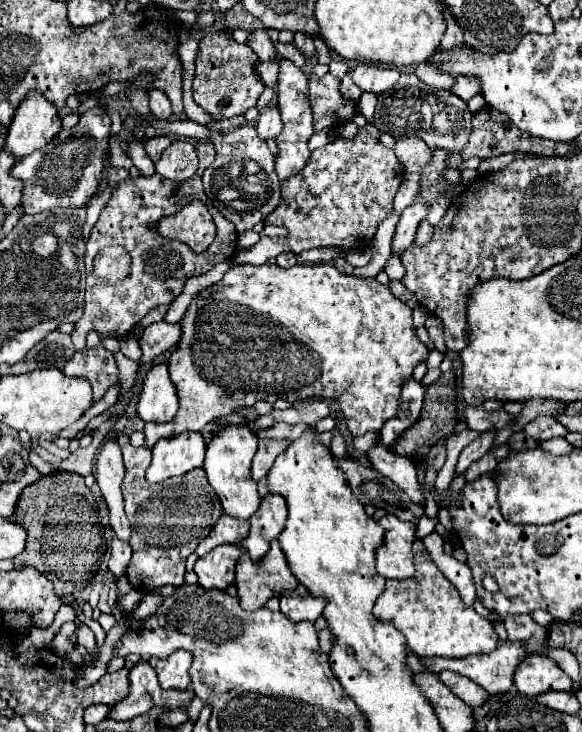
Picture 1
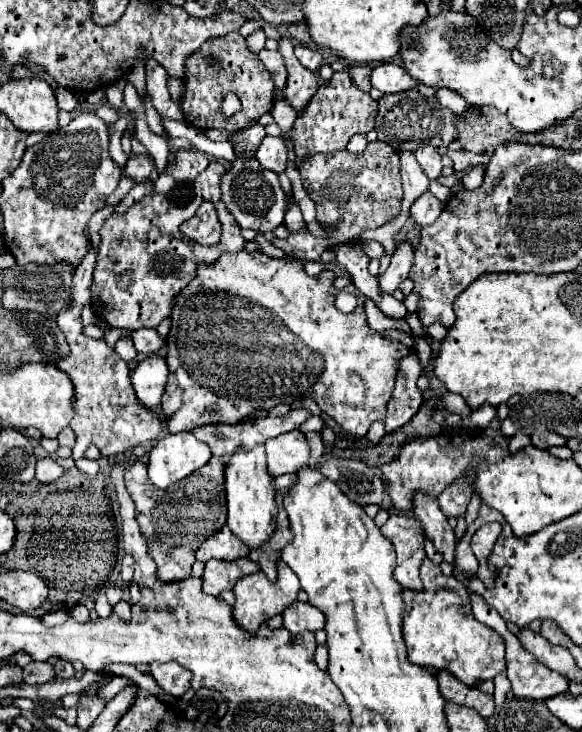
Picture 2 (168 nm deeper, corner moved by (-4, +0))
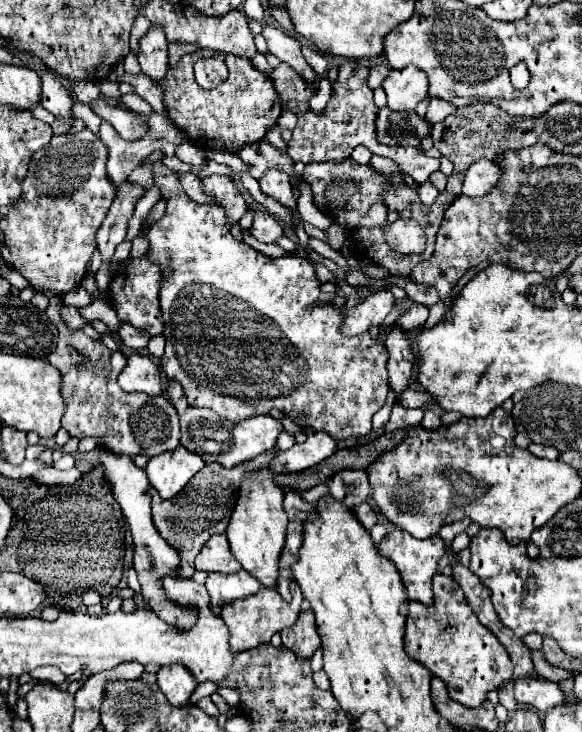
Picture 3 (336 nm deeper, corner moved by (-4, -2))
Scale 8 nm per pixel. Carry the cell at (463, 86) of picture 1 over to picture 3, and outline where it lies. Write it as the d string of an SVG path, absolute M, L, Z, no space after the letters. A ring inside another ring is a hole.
M432 97L430 105L428 105L428 111L426 111L426 117L428 117L428 121L438 123L438 121L444 121L444 119L446 119L450 113L454 113L454 111L456 111L456 107L454 107L452 103L448 103L448 101L444 101L444 99Z

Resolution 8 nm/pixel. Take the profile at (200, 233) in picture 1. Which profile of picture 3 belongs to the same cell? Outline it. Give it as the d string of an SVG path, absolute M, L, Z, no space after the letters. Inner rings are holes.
M160 161L154 163L154 179L156 179L156 185L160 187L162 197L168 201L168 209L166 209L164 217L160 221L156 221L150 227L150 231L146 231L146 237L150 241L150 259L156 261L164 271L164 281L162 281L162 289L160 289L160 309L162 309L162 317L164 317L166 349L160 359L160 365L162 365L162 371L166 373L166 377L170 381L182 385L184 395L192 407L212 409L216 415L220 415L222 419L228 419L232 423L240 423L240 421L244 421L244 417L248 419L248 417L256 417L256 415L266 415L270 409L280 409L280 411L288 411L292 419L298 415L304 415L304 425L310 425L314 431L326 431L332 439L348 439L348 437L368 435L372 429L372 415L386 403L386 395L388 395L388 369L386 369L388 351L386 351L386 347L382 343L378 343L376 339L372 339L368 331L362 335L356 335L356 337L346 337L340 331L340 327L344 323L344 309L310 307L310 303L314 303L316 299L330 301L330 297L324 297L324 293L320 291L322 283L318 281L310 259L294 257L294 255L270 259L270 257L262 255L260 251L256 251L244 243L238 243L230 235L230 225L224 221L224 209L220 209L220 205L200 205L200 203L192 201L180 187L178 175L174 175L170 169L166 169Z

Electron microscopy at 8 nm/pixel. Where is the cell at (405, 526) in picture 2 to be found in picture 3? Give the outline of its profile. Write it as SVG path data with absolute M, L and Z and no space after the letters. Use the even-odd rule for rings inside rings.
M394 529L390 533L384 535L384 539L380 541L378 549L382 555L386 555L388 559L394 561L398 573L402 575L402 581L408 589L408 599L412 601L420 601L424 605L432 603L432 575L438 571L438 559L446 553L444 551L444 541L440 539L440 535L432 535L428 539L414 539L410 533L406 533L404 529Z

